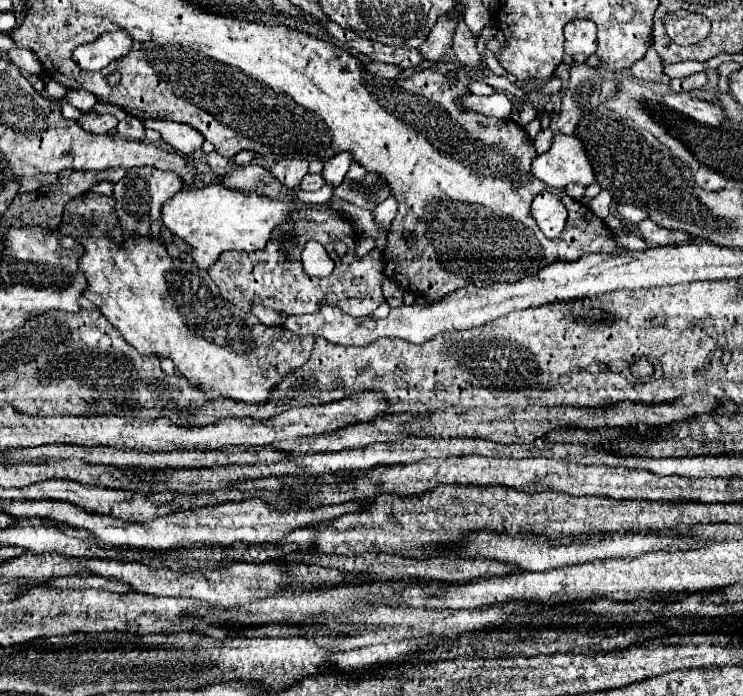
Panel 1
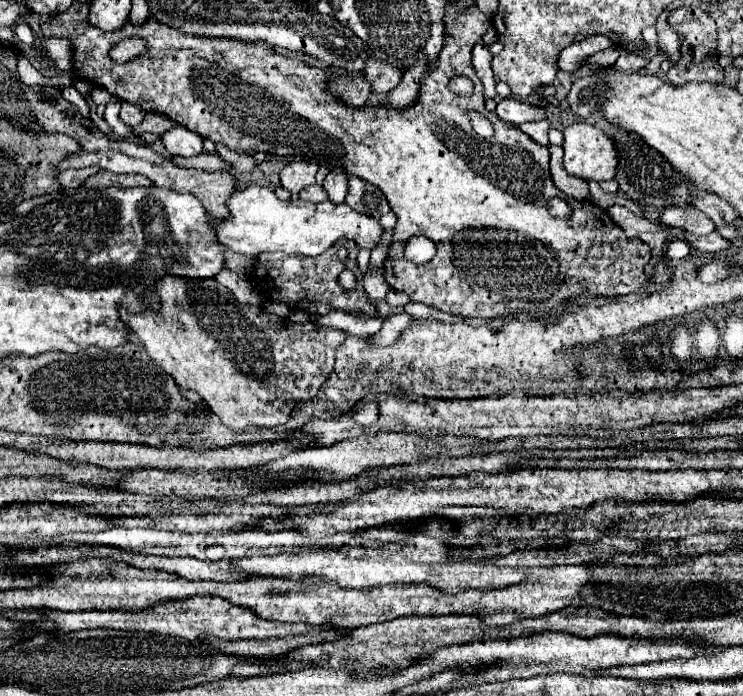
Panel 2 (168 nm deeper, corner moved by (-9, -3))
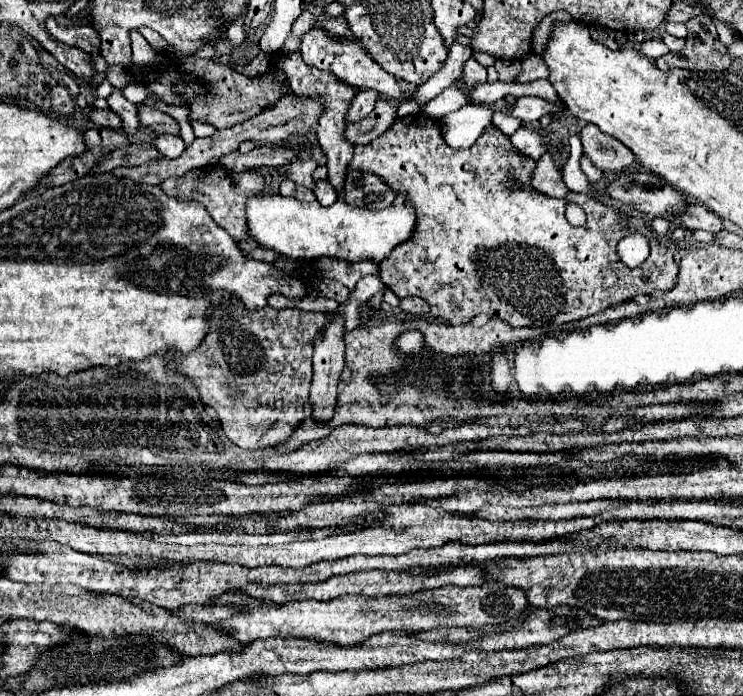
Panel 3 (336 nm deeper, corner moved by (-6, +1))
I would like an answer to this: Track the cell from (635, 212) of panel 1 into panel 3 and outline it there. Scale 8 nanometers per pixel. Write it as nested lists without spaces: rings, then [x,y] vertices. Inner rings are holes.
[[[699,202],[689,204],[689,208],[683,214],[677,214],[675,220],[683,228],[689,228],[689,230],[695,230],[695,228],[709,230],[709,232],[721,232],[723,230],[721,220],[713,212],[709,212],[709,208],[705,204],[699,204]]]

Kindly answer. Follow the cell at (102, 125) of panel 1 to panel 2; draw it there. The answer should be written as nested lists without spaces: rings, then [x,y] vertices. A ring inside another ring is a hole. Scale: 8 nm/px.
[[[122,102],[120,118],[124,120],[124,124],[128,124],[128,126],[136,126],[136,124],[140,124],[140,122],[144,120],[144,110],[142,110],[142,108],[136,108],[136,104]]]

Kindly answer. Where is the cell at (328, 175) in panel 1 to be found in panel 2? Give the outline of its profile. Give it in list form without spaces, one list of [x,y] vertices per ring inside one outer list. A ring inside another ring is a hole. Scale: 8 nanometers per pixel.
[[[344,168],[330,170],[330,174],[324,178],[322,188],[328,192],[328,200],[332,204],[342,204],[348,192],[348,174],[344,172]]]

